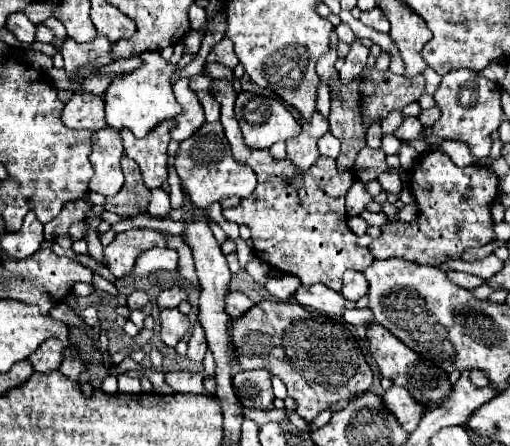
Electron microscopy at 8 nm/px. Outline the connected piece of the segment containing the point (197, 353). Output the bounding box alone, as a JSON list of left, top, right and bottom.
[187,324,207,362]

